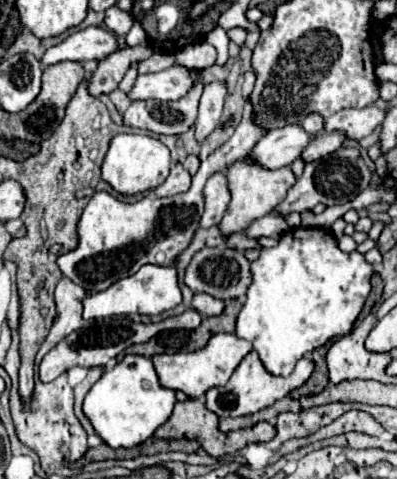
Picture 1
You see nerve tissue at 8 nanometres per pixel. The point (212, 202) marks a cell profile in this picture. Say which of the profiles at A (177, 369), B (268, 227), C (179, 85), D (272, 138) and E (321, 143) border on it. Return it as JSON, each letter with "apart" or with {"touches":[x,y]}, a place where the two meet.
{"A":"apart","B":"apart","C":"apart","D":"apart","E":"apart"}

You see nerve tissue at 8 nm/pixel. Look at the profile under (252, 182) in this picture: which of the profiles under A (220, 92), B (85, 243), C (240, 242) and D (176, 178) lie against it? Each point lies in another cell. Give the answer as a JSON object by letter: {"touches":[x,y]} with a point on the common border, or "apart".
{"A":"apart","B":{"touches":[232,162]},"C":{"touches":[235,232]},"D":"apart"}

